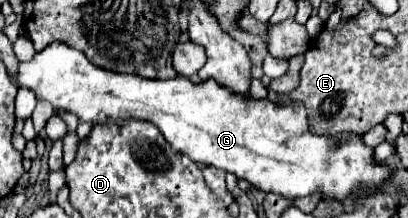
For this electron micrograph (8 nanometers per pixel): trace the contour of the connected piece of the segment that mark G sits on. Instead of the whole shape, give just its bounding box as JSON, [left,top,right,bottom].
[17,43,391,201]

